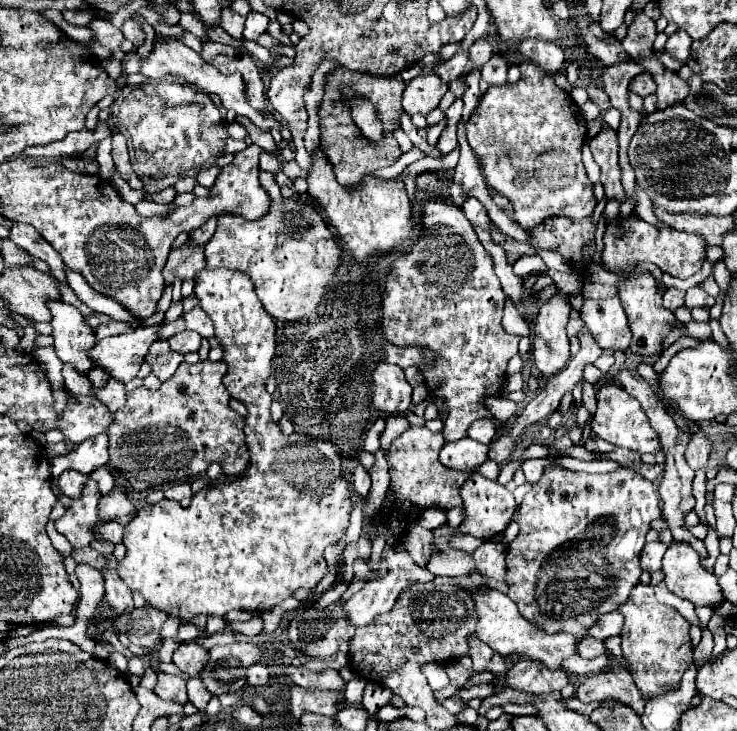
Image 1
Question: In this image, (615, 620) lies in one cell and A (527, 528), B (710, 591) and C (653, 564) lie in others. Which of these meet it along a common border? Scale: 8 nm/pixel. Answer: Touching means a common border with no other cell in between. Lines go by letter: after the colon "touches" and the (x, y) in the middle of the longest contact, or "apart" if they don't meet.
A: touches (597, 619)
B: apart
C: apart

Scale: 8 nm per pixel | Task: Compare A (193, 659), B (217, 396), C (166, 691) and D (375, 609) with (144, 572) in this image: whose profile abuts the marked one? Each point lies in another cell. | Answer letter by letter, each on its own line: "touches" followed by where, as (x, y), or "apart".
A: apart
B: touches (247, 450)
C: apart
D: apart

